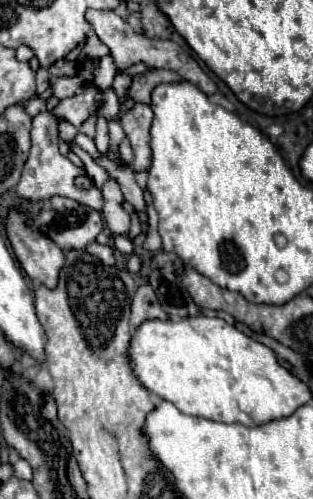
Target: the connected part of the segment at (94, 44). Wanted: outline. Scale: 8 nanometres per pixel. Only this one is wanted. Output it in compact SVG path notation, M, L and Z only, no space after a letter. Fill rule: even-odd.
M92 34L92 36L86 40L84 48L80 50L78 62L82 62L82 60L90 60L90 58L96 58L96 56L104 56L104 54L108 54L108 48L98 40L96 34Z

